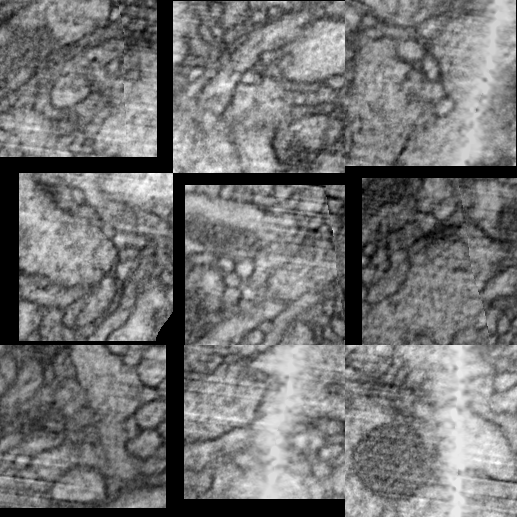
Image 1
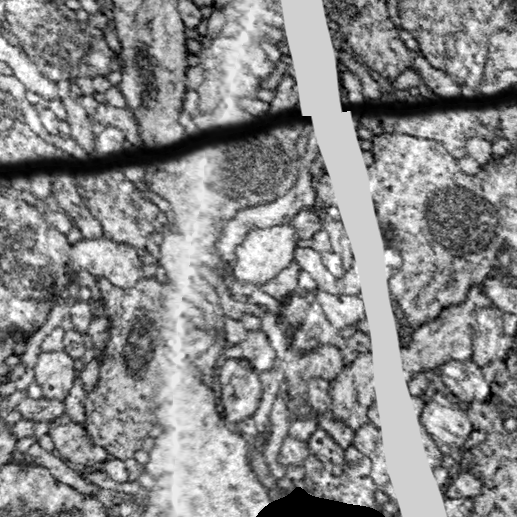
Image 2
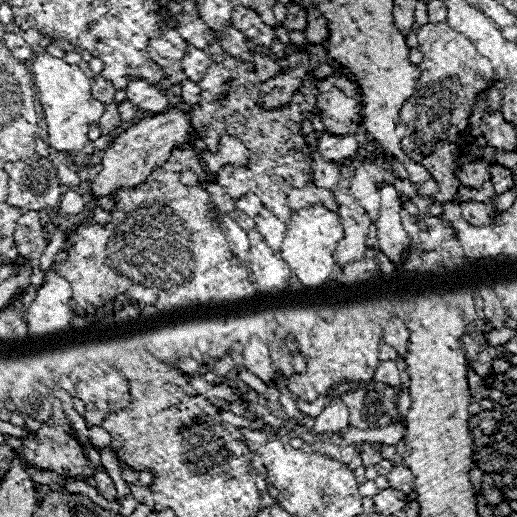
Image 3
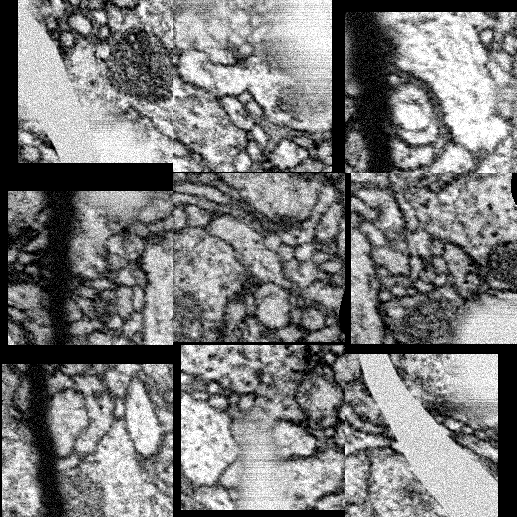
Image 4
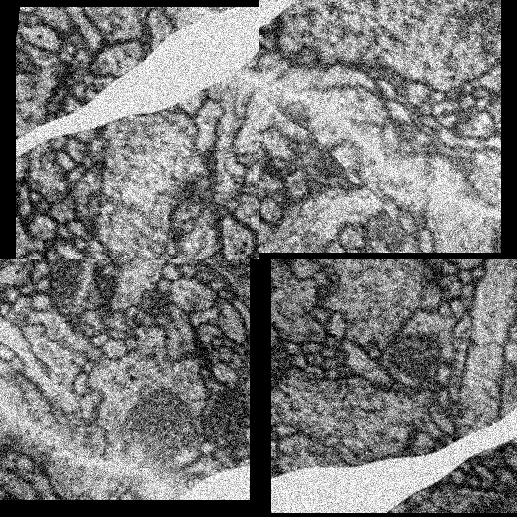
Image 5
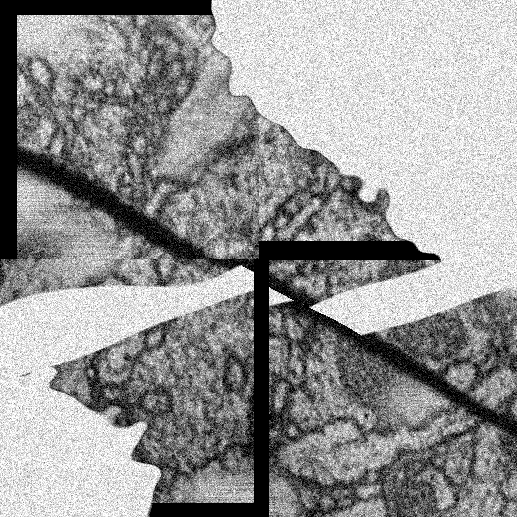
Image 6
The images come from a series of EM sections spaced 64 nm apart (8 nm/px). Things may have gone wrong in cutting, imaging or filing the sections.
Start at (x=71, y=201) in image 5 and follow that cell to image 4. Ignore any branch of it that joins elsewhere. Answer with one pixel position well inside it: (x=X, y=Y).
(x=302, y=274)

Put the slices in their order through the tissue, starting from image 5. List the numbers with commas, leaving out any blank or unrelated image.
5, 1, 2, 4, 3, 6

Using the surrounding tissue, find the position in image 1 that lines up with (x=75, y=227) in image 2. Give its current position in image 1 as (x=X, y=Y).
(x=230, y=456)

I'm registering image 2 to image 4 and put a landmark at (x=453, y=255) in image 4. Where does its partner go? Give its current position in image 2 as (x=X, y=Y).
(x=49, y=122)

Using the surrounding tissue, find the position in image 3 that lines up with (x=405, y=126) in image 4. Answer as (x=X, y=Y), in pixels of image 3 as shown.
(x=332, y=112)

